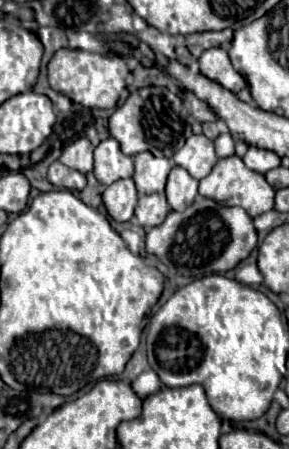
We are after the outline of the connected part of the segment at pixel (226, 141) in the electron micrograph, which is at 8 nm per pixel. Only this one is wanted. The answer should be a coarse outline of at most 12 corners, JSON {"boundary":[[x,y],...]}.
{"boundary":[[221,133],[215,139],[219,157],[233,155],[231,133]]}

